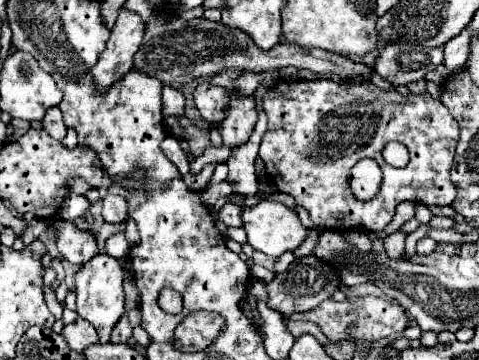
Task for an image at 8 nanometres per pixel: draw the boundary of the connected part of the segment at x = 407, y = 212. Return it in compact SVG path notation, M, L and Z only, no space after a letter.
M403 202L403 204L399 204L397 214L393 216L393 220L391 220L383 230L379 230L379 232L369 232L369 240L373 242L373 240L377 240L377 238L385 238L385 236L397 232L397 230L399 230L407 220L411 220L413 216L415 216L415 206L413 206L411 202Z

